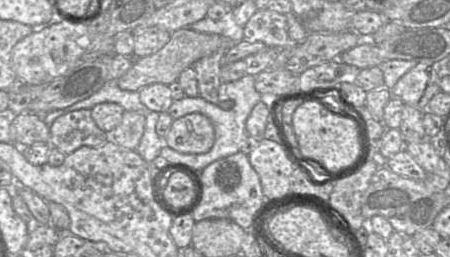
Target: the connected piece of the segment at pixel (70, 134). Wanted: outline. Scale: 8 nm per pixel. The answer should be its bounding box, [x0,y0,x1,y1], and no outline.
[49,109,110,155]

